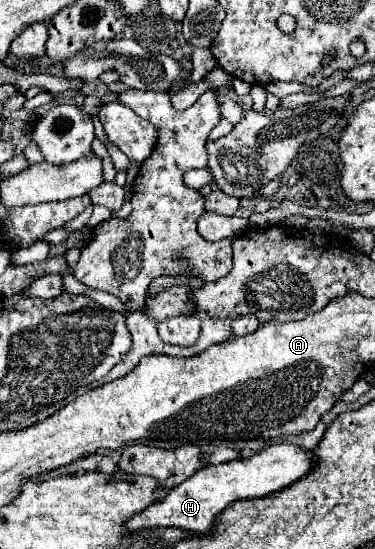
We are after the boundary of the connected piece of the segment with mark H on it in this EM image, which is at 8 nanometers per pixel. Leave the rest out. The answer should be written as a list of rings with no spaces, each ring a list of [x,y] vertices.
[[[291,443],[271,445],[249,459],[237,459],[229,463],[203,467],[195,471],[191,479],[185,479],[183,483],[179,483],[179,487],[169,489],[165,497],[161,497],[159,501],[151,503],[147,509],[143,509],[141,513],[125,521],[125,529],[133,533],[141,529],[155,529],[155,527],[179,527],[191,533],[209,533],[217,525],[217,517],[233,501],[271,495],[291,485],[293,481],[305,477],[311,471],[311,467],[313,467],[313,457],[301,447]]]

